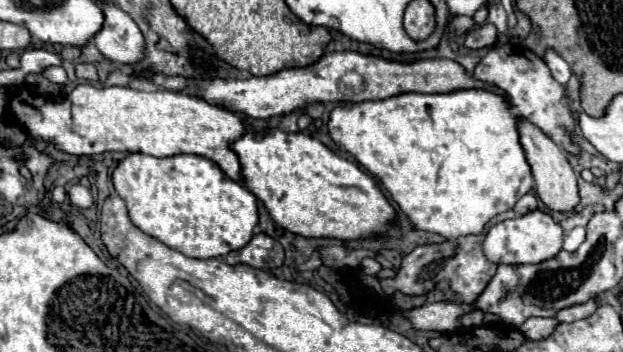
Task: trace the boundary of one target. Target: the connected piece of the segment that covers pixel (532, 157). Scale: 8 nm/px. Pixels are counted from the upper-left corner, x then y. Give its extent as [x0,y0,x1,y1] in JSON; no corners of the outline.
[518,121,580,213]

